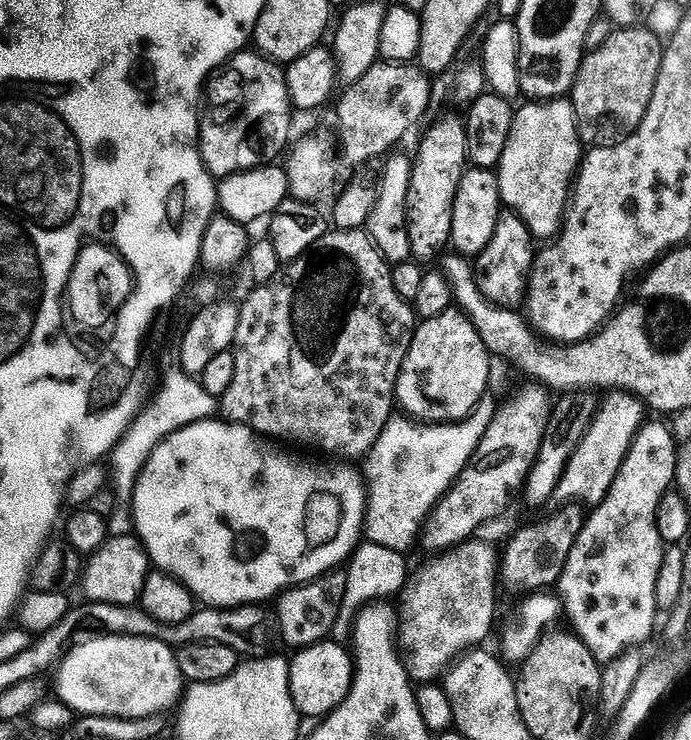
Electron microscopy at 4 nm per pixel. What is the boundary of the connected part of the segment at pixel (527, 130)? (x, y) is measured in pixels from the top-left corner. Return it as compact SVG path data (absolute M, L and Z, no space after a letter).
M557 98L547 102L528 102L525 105L525 108L515 109L512 129L500 159L496 181L500 187L503 207L519 216L533 237L552 238L559 233L563 225L564 213L570 203L570 185L582 163L582 145L576 123L576 109L573 101L568 98Z

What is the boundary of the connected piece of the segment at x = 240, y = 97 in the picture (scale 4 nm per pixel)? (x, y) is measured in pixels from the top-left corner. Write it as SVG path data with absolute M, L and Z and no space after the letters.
M259 51L237 52L206 84L199 146L208 173L213 178L223 178L257 168L259 164L271 165L275 161L272 159L289 147L292 115L285 69Z

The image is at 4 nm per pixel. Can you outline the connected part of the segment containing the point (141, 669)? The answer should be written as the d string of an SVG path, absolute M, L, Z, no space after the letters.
M96 634L81 639L65 651L55 672L55 695L81 717L157 716L167 713L167 708L181 699L186 688L182 670L178 670L173 645L165 644L163 640L153 640L151 636Z

